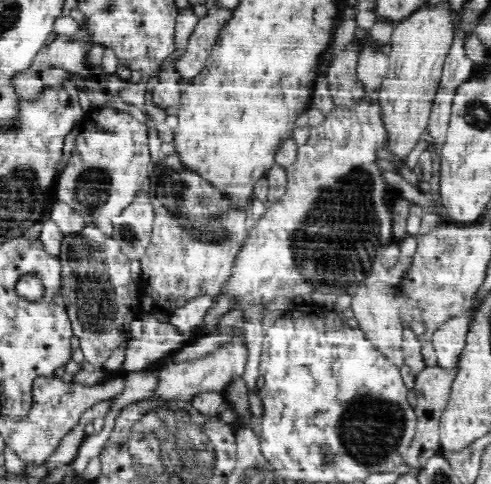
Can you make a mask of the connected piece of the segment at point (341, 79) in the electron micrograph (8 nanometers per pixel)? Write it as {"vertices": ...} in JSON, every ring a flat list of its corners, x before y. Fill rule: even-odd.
{"vertices":[[350,44,329,68,326,87,334,105,354,104,365,92,365,86,356,74,356,56,360,46]]}

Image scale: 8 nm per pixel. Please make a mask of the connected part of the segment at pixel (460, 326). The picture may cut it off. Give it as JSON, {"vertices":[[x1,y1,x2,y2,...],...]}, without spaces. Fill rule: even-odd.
{"vertices":[[468,314,452,317,431,334,431,342,436,351,436,364,442,371,454,371,459,366,459,358,467,343,471,319]]}

